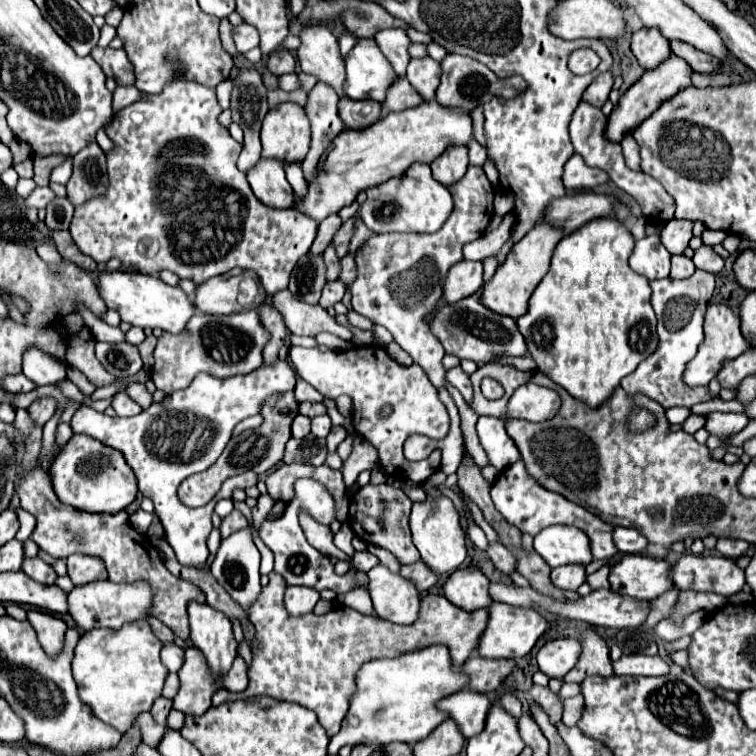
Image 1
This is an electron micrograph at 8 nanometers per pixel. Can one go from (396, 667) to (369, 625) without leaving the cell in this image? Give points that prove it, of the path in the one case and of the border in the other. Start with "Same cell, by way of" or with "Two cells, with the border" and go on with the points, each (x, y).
Two cells, with the border (356, 678), (361, 666), (365, 662), (369, 662), (369, 660), (398, 658), (401, 654), (414, 652), (415, 650), (430, 646)

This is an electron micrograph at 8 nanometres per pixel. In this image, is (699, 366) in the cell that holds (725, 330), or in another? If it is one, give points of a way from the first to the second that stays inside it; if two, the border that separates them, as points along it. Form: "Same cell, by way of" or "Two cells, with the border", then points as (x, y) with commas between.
Same cell, by way of (699, 365)

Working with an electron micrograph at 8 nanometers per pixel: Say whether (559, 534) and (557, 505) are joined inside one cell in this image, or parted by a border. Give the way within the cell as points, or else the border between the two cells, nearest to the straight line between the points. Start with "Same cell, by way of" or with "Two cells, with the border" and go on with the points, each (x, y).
Two cells, with the border (534, 537), (541, 530), (558, 523), (576, 526), (584, 530), (585, 534), (588, 534), (592, 540), (592, 553), (595, 559)

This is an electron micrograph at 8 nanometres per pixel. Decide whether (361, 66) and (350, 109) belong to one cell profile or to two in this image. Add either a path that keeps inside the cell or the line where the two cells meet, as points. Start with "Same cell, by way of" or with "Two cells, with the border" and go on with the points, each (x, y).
Two cells, with the border (344, 95), (348, 96), (349, 98), (352, 98), (353, 100), (363, 101), (366, 99), (371, 99), (382, 103)

